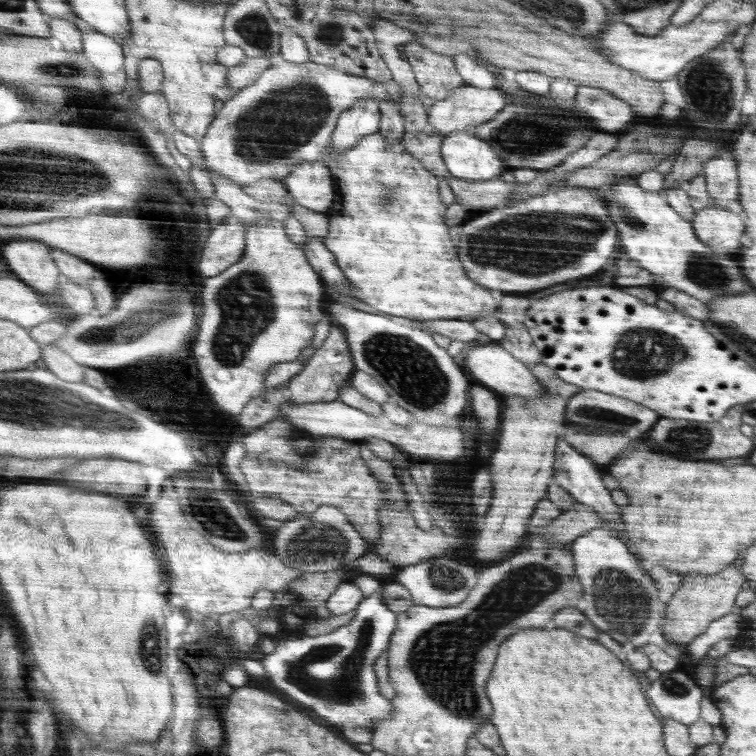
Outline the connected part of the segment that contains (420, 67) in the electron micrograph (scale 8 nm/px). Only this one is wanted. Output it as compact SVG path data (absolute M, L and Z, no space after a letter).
M416 41L406 42L403 46L424 97L444 100L455 88L465 84L453 57L434 52Z

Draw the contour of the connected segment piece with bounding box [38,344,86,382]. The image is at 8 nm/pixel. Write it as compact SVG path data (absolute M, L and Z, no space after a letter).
M49 344L44 347L45 354L43 360L38 362L48 366L58 377L70 382L84 382L84 365L78 361L62 347Z

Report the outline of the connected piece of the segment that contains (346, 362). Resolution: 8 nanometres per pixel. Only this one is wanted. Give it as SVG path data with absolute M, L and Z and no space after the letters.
M332 324L328 336L323 340L320 348L314 351L304 370L290 380L287 386L289 402L310 404L311 402L336 401L339 388L344 384L351 384L352 374L354 374L355 370L353 355L349 351L345 333L339 326Z

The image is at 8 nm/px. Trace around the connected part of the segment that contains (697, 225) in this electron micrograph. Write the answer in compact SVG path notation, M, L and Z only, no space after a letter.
M714 205L696 211L691 219L694 233L704 245L720 250L740 248L744 224L738 214L732 214L732 211L726 211L725 207Z

